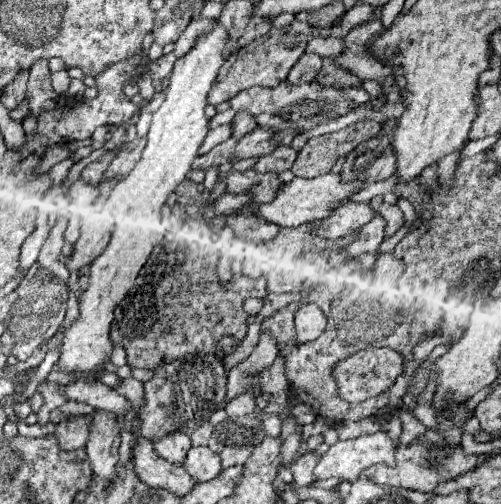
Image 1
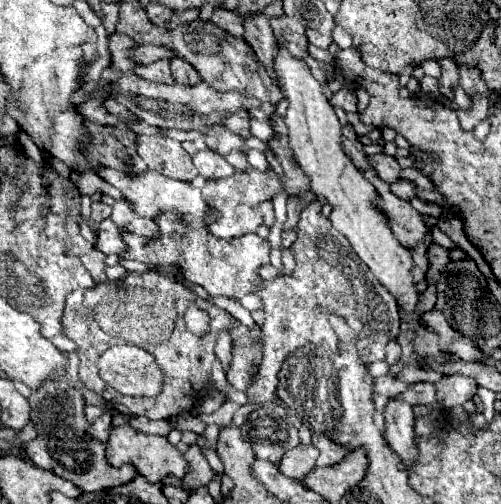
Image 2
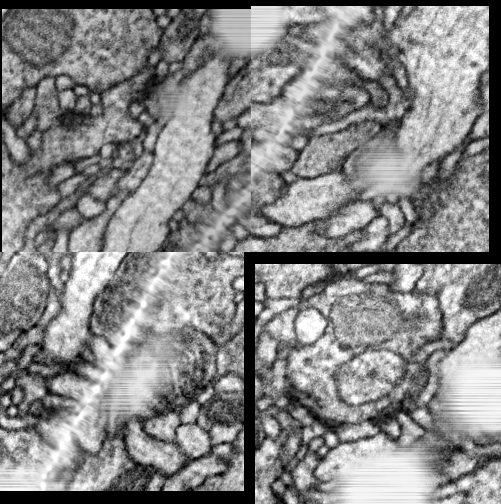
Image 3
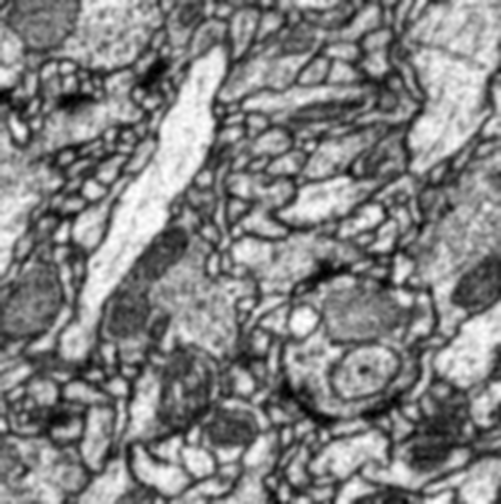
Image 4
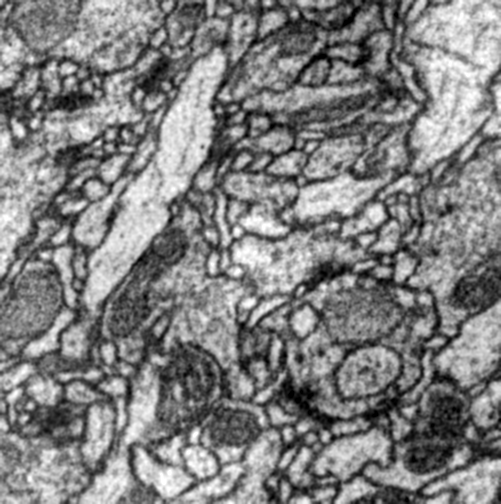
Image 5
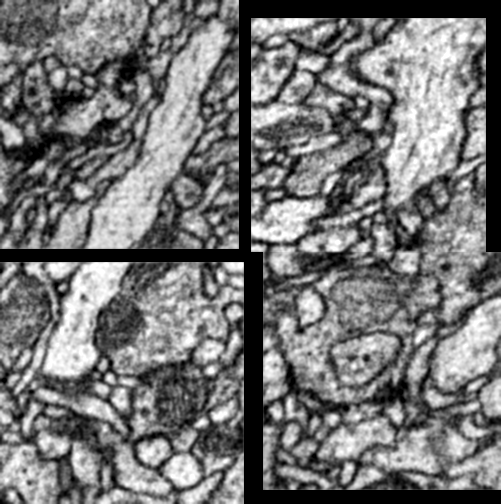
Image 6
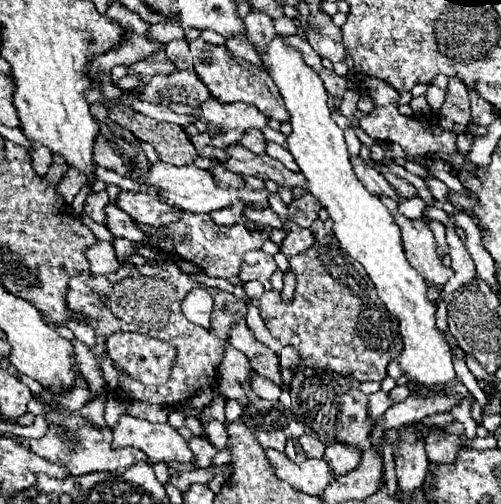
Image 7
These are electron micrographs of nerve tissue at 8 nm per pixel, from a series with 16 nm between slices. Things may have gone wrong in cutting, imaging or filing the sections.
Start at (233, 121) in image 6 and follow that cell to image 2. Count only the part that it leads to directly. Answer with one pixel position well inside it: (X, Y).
(239, 124)

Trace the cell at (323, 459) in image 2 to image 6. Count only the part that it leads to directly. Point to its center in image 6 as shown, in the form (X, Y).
(152, 451)

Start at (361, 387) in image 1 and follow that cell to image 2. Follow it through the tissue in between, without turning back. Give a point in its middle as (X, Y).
(129, 370)

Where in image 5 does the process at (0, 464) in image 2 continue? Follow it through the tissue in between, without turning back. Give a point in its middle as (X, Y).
(478, 486)

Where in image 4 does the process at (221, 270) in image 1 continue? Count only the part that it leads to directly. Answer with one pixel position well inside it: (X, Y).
(213, 269)

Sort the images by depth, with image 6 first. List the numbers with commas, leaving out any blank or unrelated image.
6, 7, 1, 3, 4, 5, 2

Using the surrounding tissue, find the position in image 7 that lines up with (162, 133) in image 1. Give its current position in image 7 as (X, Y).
(333, 150)

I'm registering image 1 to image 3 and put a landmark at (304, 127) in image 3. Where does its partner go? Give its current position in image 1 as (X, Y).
(305, 128)

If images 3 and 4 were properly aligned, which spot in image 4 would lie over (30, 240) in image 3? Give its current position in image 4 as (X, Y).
(33, 224)

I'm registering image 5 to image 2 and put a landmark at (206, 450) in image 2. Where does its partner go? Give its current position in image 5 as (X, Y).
(294, 450)

